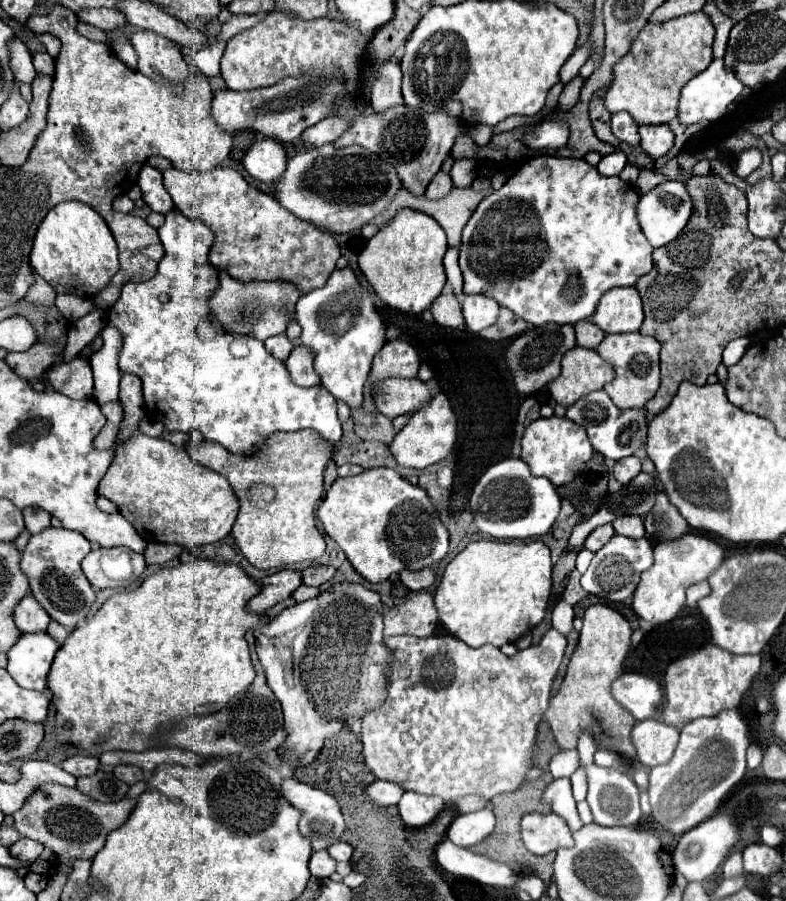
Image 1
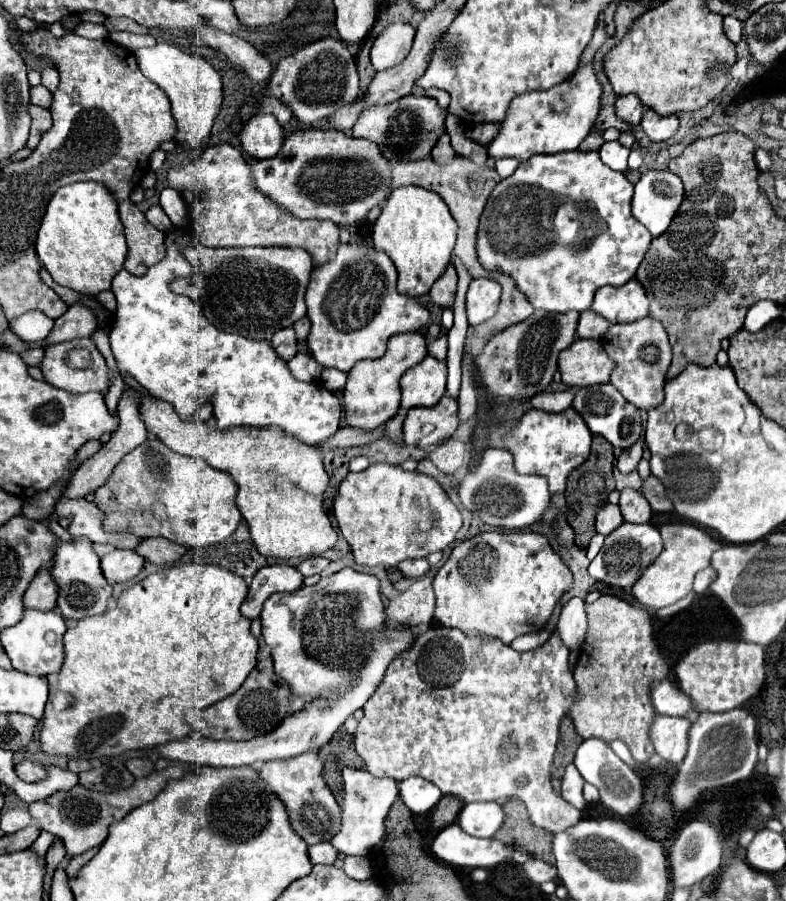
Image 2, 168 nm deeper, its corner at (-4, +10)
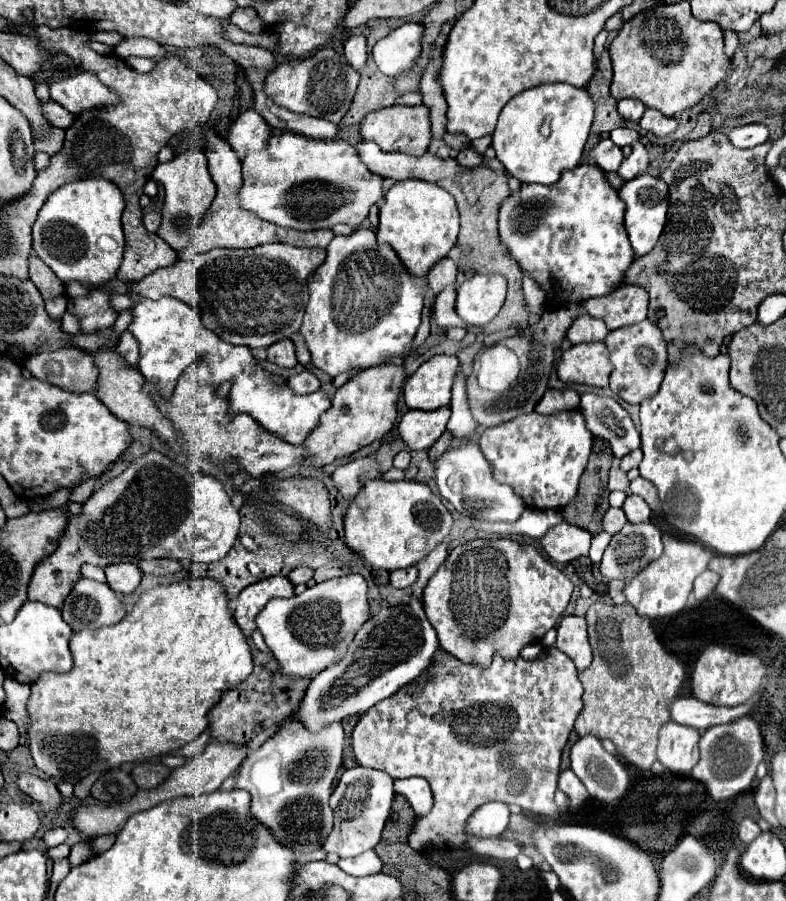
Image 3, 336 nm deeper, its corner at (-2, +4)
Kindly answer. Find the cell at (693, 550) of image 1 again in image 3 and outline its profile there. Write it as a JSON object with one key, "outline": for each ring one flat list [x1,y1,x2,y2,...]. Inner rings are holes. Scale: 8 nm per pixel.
{"outline":[[664,534,662,542,664,542,662,556,652,564,648,564,648,568,644,568,638,576,634,576,624,590,626,600,636,608,640,616,646,616,646,618,666,618,682,612,692,592,694,578,708,568,708,562,714,556,712,550,700,546,698,542,680,540,670,534]]}

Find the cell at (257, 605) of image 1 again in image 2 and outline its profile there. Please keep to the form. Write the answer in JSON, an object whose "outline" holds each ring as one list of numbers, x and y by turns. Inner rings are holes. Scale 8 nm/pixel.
{"outline":[[274,564,274,566,264,566,254,574,254,580,250,584,248,596,240,608,240,612,246,618,258,618,264,602,274,594,274,592,294,592,302,586,304,576,298,574,296,568,288,564]]}

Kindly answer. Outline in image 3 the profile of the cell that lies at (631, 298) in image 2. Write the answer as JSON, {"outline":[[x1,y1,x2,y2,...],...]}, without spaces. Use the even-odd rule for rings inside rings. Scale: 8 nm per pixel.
{"outline":[[622,284,616,292,610,292,608,296,586,300,582,308,586,308,590,316,604,320,610,330,616,330,642,322,646,318,648,292,642,286]]}

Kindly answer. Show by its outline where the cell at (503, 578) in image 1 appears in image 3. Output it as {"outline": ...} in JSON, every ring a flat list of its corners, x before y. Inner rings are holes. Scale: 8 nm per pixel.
{"outline":[[478,538,448,554,426,584,422,602,440,646,460,662,486,668,492,654,512,660,524,646,540,642,562,618,572,590,570,578,542,558,534,546,508,538]]}

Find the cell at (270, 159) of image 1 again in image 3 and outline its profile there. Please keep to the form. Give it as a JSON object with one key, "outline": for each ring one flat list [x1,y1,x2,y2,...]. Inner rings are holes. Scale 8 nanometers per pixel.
{"outline":[[256,110,242,112,232,122,232,126,228,128,228,136,226,136,228,144,238,156,252,152,252,150,264,150,268,138,270,138,270,126]]}

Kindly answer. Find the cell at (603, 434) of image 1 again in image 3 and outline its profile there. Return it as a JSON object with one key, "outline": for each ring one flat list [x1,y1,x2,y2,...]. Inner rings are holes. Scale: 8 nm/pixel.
{"outline":[[582,394,580,410,586,426,594,436,608,440,616,458,640,448,640,432,636,430,628,412,612,396]]}

